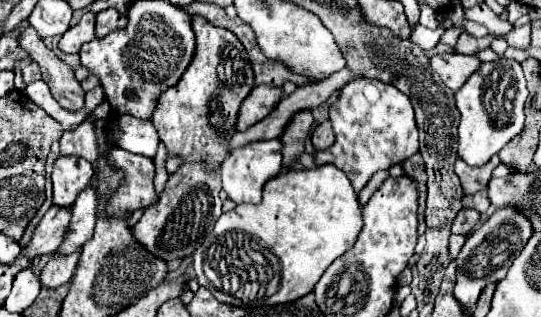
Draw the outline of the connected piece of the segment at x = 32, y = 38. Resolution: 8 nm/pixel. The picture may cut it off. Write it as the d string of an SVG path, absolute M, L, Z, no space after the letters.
M31 26L23 32L19 44L41 66L45 82L51 88L53 98L61 104L61 108L75 112L85 106L85 90L75 78L75 70L65 64L53 50L47 48Z

